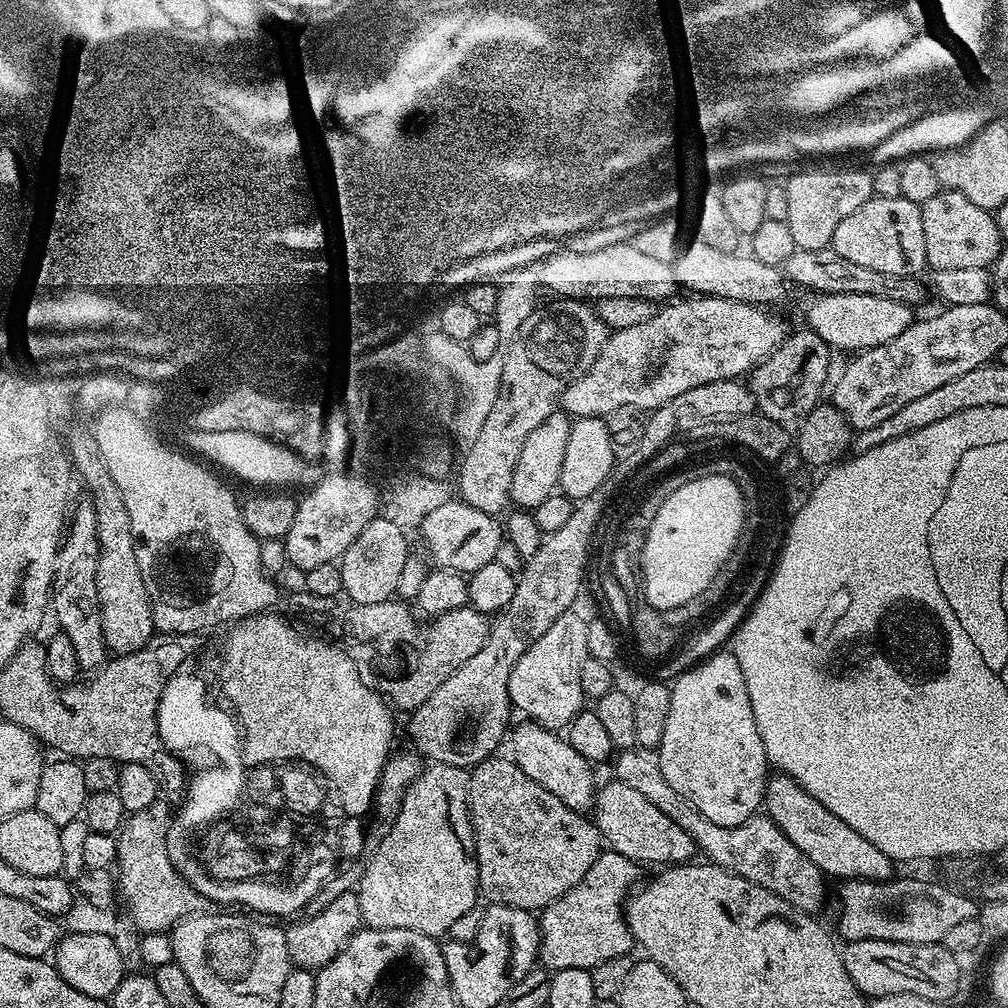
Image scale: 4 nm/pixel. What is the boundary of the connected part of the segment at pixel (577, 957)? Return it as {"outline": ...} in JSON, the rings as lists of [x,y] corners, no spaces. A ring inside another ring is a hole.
{"outline":[[[611,850],[601,851],[600,857],[586,870],[586,878],[578,882],[565,896],[539,913],[539,963],[545,969],[587,968],[606,962],[606,958],[627,956],[634,948],[632,931],[624,918],[626,901],[637,887],[641,865]]]}

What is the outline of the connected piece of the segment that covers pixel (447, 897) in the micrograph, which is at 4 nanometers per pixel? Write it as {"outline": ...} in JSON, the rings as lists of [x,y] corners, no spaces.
{"outline":[[[432,762],[406,790],[407,803],[399,824],[372,861],[367,880],[360,880],[358,885],[362,921],[367,927],[418,930],[440,938],[475,906],[480,896],[480,883],[472,814],[468,811],[468,777],[463,767]]]}

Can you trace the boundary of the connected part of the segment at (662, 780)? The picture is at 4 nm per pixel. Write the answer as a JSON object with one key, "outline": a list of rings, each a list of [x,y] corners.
{"outline":[[[626,748],[617,751],[614,756],[616,764],[615,779],[626,782],[626,786],[631,786],[638,790],[638,794],[644,795],[649,802],[654,802],[666,818],[674,818],[686,834],[696,843],[697,849],[701,853],[705,852],[707,859],[727,872],[733,872],[735,876],[746,878],[782,898],[784,903],[791,906],[795,911],[805,914],[816,914],[816,911],[824,904],[824,883],[826,877],[824,873],[794,846],[786,834],[773,822],[766,814],[751,816],[746,822],[738,826],[718,826],[710,822],[686,798],[682,798],[666,782],[666,774],[662,774],[660,757],[650,748]]]}

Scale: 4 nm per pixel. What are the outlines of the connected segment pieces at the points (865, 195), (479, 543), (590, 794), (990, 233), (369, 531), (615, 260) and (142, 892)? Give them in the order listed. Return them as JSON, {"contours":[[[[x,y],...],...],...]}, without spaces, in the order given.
{"contours":[[[[848,168],[845,172],[796,172],[784,184],[786,202],[790,205],[788,225],[799,250],[822,250],[829,247],[834,230],[842,218],[850,218],[862,202],[872,196],[872,172]]],[[[459,498],[443,502],[442,506],[426,514],[418,532],[424,535],[424,544],[431,563],[438,568],[453,568],[465,574],[482,570],[482,566],[493,563],[499,546],[506,539],[505,529],[496,516],[488,516],[473,504]]],[[[522,720],[522,723],[516,726],[517,724],[510,734],[510,742],[512,738],[512,750],[514,752],[512,758],[522,772],[528,778],[533,778],[534,782],[538,782],[543,789],[549,790],[555,797],[565,802],[566,806],[570,806],[571,809],[589,811],[595,803],[595,795],[598,791],[598,780],[594,778],[594,766],[586,758],[583,758],[582,754],[574,750],[565,737],[551,729],[542,727],[536,721]]],[[[941,190],[920,205],[922,235],[926,238],[927,267],[932,270],[963,270],[970,266],[988,268],[1000,257],[1002,241],[995,215],[982,206],[974,206],[966,194]]],[[[383,518],[371,520],[350,542],[350,546],[340,557],[338,563],[342,574],[343,595],[352,599],[353,605],[366,602],[386,602],[396,596],[398,578],[410,553],[409,538],[406,532]]],[[[632,242],[604,244],[589,252],[564,250],[560,254],[564,260],[560,260],[559,270],[548,272],[548,268],[544,268],[544,288],[565,300],[599,302],[606,298],[646,298],[664,302],[677,295],[678,285],[671,263],[664,258],[639,253]]],[[[157,798],[146,810],[131,813],[118,833],[116,864],[118,871],[118,896],[128,907],[127,919],[141,933],[168,932],[180,921],[191,916],[209,916],[214,910],[214,900],[195,889],[192,881],[176,869],[167,853],[167,830],[174,817],[168,809],[169,801]]]]}

